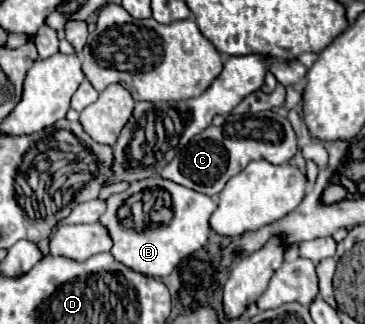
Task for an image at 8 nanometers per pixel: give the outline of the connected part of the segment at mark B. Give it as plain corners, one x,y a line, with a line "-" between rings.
159,174
156,175
156,181
160,181
160,189
168,189
170,199
172,199
172,219
168,223
162,223
162,227
155,229
146,229
146,231
136,231
136,229
128,229
120,223
118,219
118,209
122,207
124,199
126,199
126,191
110,195
106,199
106,211
102,213
102,217
98,219
100,225
106,227
108,235
112,237
112,257
116,261
120,261
122,265
130,267
136,273
148,275
148,277
166,277
170,275
170,271
190,253
198,251
198,247
202,247
202,243
206,243
208,235
210,235
210,215
214,213
214,199
192,191
184,185
178,185
174,181
163,179

